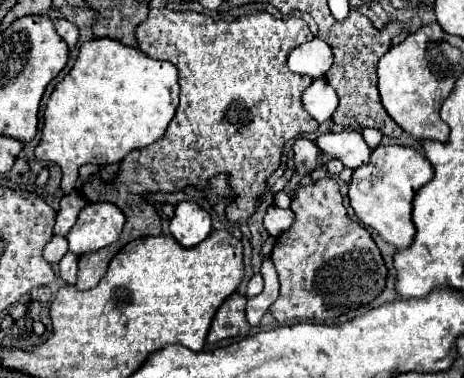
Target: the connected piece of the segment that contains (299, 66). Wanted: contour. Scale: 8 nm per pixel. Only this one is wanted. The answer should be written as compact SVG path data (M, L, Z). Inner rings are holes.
M315 37L290 51L288 69L292 73L308 75L312 79L322 79L333 63L333 52L325 41Z

